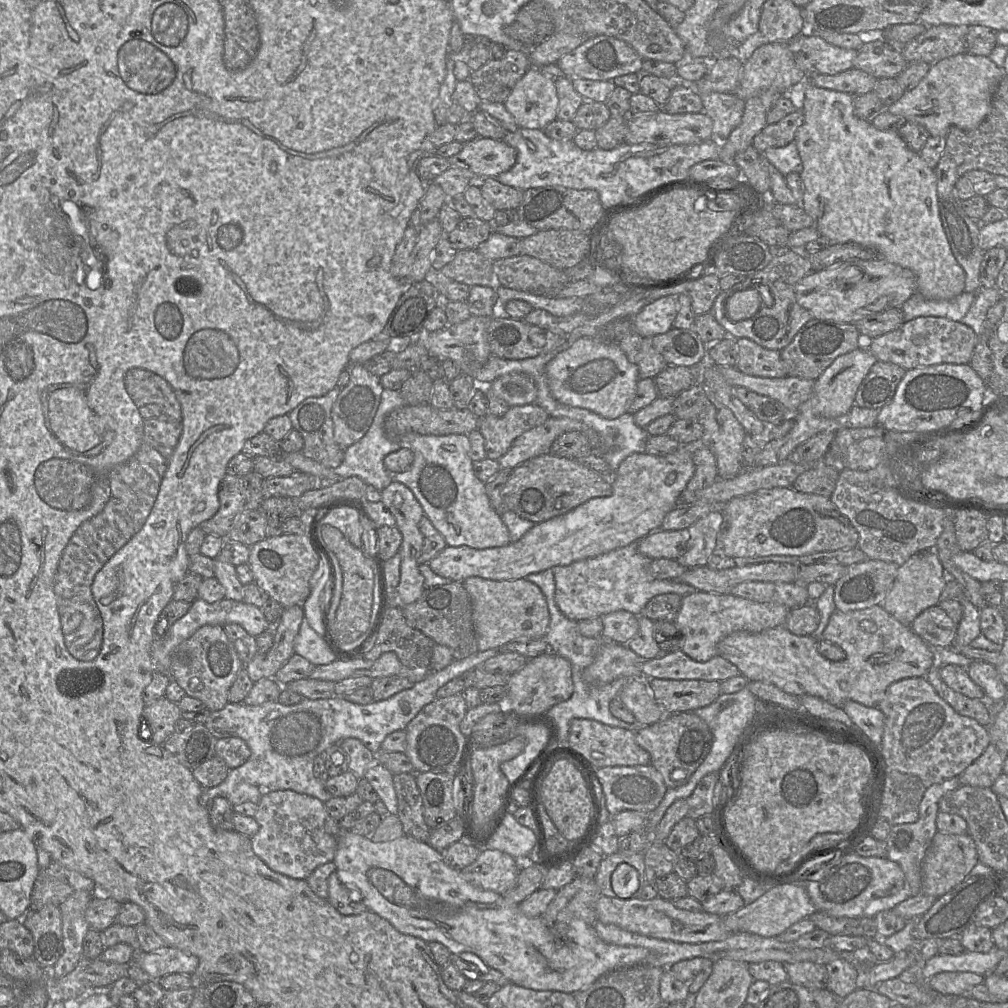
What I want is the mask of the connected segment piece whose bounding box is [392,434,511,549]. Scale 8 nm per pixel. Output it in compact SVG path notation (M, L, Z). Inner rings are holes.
M408 434L403 444L412 450L414 461L405 472L393 474L392 481L400 482L412 491L424 515L444 537L447 546L487 549L511 542L507 526L490 503L485 483L474 473L467 435Z

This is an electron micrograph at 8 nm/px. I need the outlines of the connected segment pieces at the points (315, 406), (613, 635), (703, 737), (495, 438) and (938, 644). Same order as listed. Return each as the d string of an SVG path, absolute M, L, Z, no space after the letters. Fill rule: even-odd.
M335 388L321 397L310 397L301 402L289 414L293 429L298 431L304 440L302 454L323 466L335 469L344 460L344 450L334 438L334 424L332 420L332 407L336 402L341 389Z
M619 610L603 615L603 630L601 636L605 641L627 645L635 637L639 630L638 616L626 611Z
M693 712L667 714L662 720L635 734L637 743L650 754L651 765L662 775L668 789L685 785L702 764L713 744L709 726Z
M538 404L512 406L503 416L487 413L479 418L481 434L485 439L486 457L500 459L516 438L524 432L542 425L550 415Z
M939 604L921 612L910 626L931 648L951 648L953 646L957 624Z

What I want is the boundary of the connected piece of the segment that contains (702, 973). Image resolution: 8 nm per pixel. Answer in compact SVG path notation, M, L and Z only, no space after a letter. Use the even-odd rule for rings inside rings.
M696 957L689 960L682 960L668 968L678 980L682 981L688 987L691 998L709 978L713 964L714 960L711 958Z

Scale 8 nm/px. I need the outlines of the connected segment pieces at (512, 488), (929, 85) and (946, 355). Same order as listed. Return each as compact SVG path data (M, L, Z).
M547 453L514 468L503 488L508 510L538 524L563 515L592 498L610 496L611 480L576 459Z
M961 53L931 65L914 89L905 92L897 102L885 109L906 121L922 125L930 136L945 137L952 126L972 130L989 114L993 94L1003 77L1004 71L988 56Z
M922 316L904 322L899 328L871 341L865 341L862 347L873 354L877 361L894 363L907 371L942 363L968 364L977 341L977 334L962 322L944 317Z

